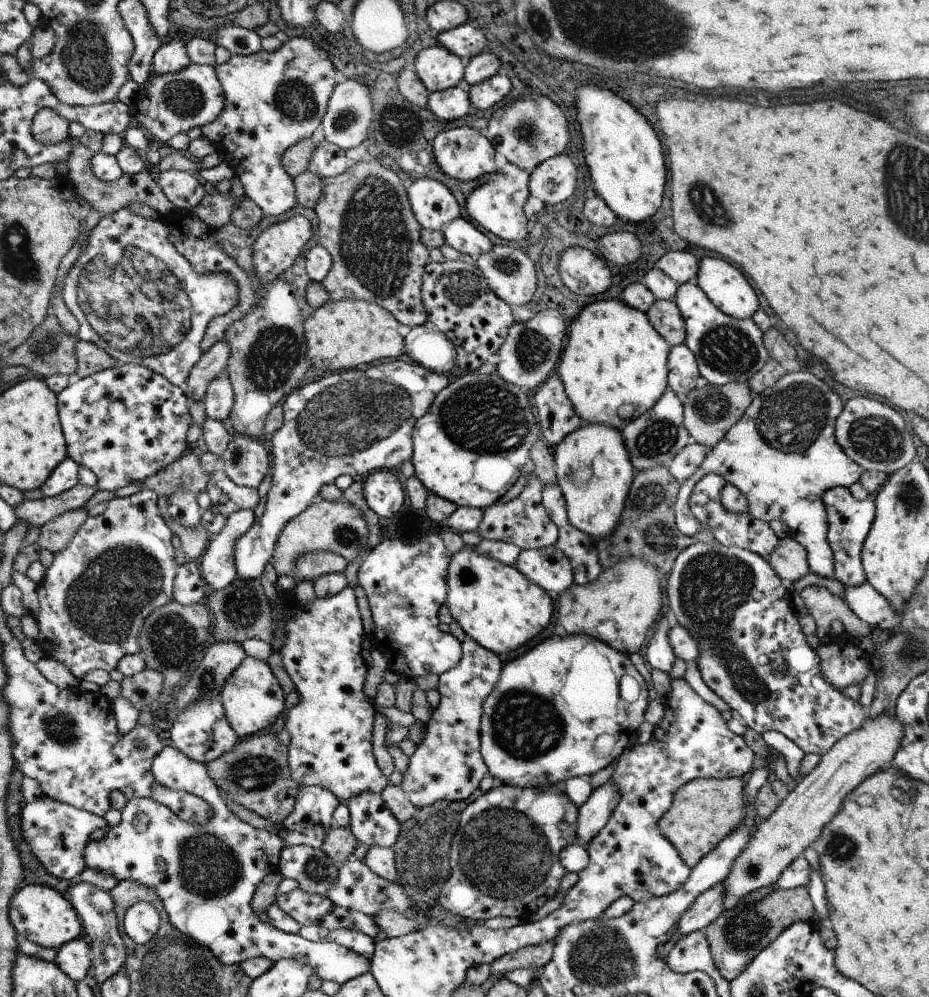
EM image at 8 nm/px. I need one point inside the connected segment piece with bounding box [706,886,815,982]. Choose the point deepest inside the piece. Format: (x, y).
(741, 931)

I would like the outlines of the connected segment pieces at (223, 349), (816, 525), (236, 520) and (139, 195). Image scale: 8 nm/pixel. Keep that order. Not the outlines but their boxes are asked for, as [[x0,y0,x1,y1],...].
[[184,340,231,401],[675,370,865,580],[197,509,255,590],[67,144,176,216]]

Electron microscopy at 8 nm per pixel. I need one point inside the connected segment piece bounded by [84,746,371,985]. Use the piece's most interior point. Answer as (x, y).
(206, 874)

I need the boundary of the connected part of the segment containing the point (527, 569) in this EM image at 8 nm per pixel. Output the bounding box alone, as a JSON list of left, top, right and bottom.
[515,545,575,596]

